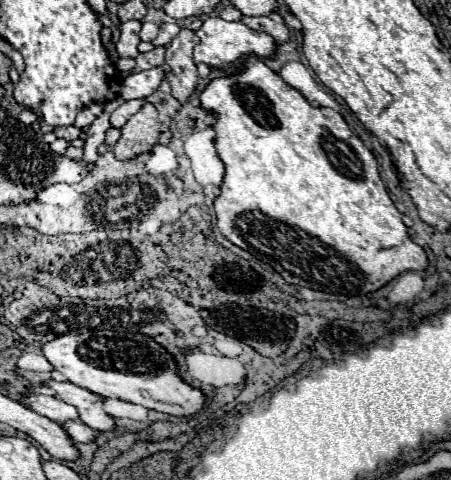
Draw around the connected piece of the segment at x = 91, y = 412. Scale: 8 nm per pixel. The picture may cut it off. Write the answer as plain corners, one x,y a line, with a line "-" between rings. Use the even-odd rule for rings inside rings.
48,380
44,386
52,388
58,400
64,400
66,404
72,404
78,410
78,418
98,432
114,430
114,418
104,412
102,398
90,390
84,390
80,386
74,386
72,382
56,382

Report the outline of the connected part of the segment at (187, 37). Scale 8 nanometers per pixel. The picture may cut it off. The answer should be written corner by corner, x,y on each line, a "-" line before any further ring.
182,28
178,32
178,36
168,44
166,48
166,68
168,68
168,82
172,86
172,96
182,104
188,100
188,96
196,90
196,84
198,84
198,70
196,70
196,64
192,60
192,50
196,46
196,40
200,40
196,36
194,30
190,28

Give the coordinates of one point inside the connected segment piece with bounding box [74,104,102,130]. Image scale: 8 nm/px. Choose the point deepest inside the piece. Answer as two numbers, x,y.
88,115

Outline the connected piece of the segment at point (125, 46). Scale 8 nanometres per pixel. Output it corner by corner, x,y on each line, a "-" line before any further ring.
128,20
122,24
120,40
116,44
116,50
122,58
136,58
138,56
138,44
140,44
138,32
140,32
140,28
142,28
140,20

